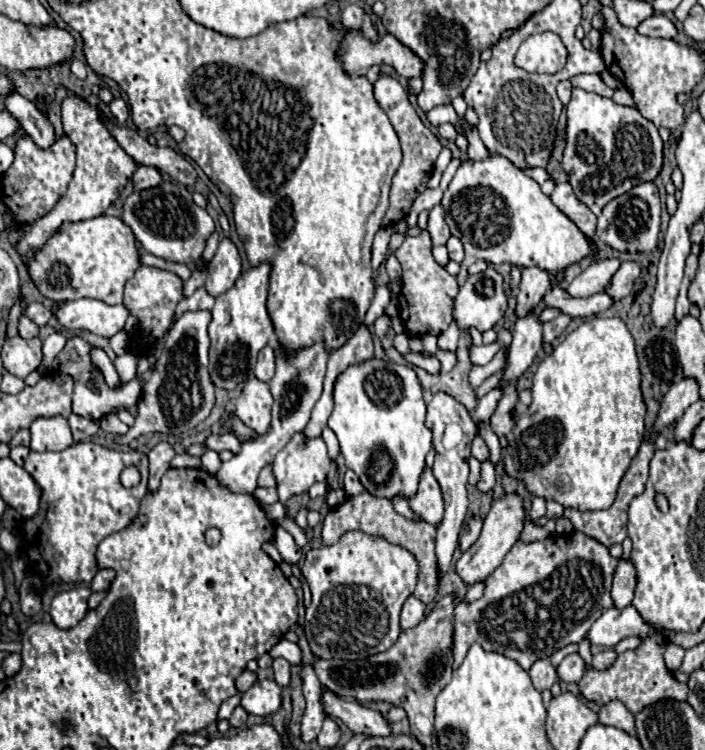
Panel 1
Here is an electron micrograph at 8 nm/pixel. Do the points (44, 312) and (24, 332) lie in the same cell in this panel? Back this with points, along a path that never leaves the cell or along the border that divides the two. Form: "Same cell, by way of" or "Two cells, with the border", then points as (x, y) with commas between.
Two cells, with the border (23, 314), (26, 317), (28, 317), (29, 320), (32, 320), (33, 324), (36, 324), (39, 328)

